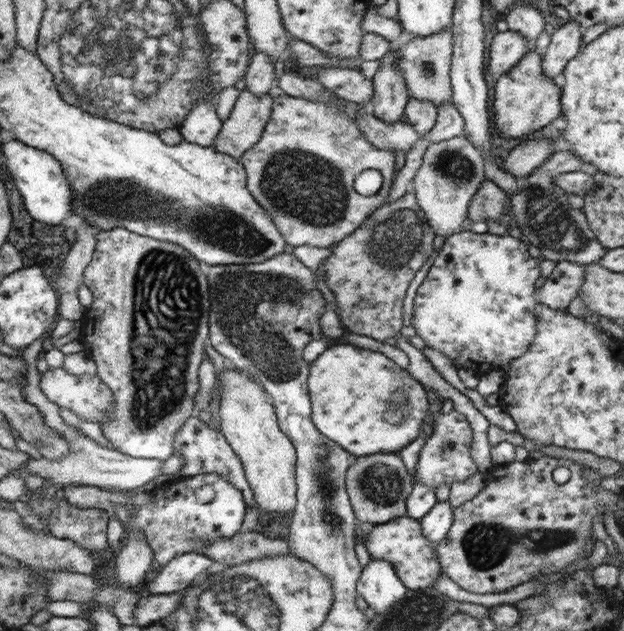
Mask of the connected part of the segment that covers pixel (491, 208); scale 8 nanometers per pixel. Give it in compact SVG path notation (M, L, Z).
M484 180L478 192L471 198L470 208L467 209L467 219L471 220L471 223L486 220L502 222L503 206L508 200L506 193L492 181Z

